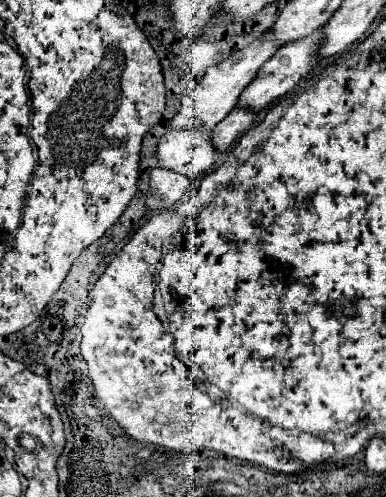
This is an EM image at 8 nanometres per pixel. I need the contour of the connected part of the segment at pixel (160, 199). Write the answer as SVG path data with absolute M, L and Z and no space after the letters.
M162 168L150 170L150 190L146 194L148 210L166 210L174 206L190 186L188 176L178 176Z

